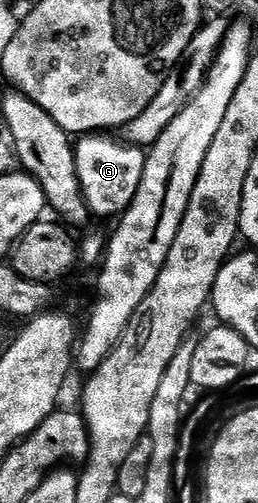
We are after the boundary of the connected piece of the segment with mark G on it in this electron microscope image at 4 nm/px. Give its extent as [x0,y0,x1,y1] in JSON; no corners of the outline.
[75,133,145,219]

